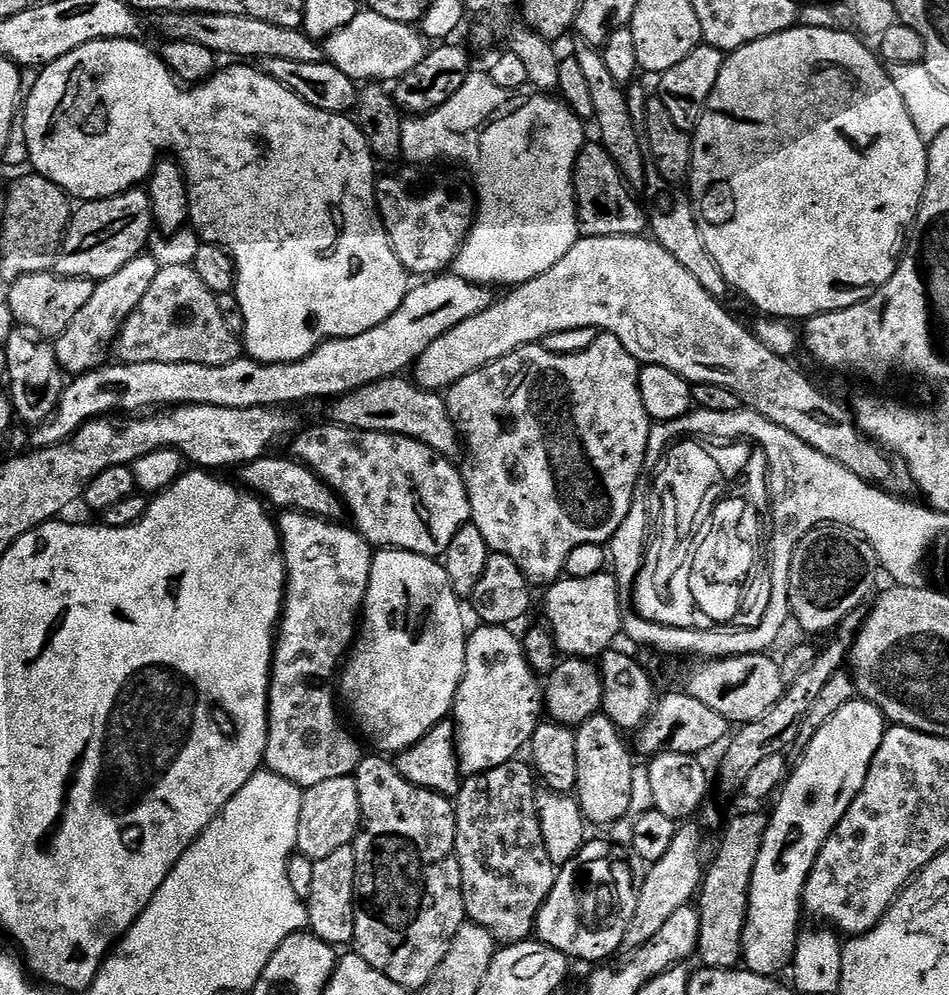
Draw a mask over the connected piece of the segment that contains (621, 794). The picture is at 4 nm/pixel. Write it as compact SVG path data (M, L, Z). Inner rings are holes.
M606 715L590 718L575 729L578 746L578 782L575 795L589 825L611 826L627 817L634 790L634 752L624 745L625 733Z

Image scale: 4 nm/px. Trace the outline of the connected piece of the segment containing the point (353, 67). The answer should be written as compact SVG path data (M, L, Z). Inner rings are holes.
M361 10L350 26L335 32L322 44L327 63L338 66L342 74L346 74L357 82L399 82L406 74L410 74L422 62L426 51L426 40L413 25L402 22L390 22L390 18L382 18L382 14L371 10Z

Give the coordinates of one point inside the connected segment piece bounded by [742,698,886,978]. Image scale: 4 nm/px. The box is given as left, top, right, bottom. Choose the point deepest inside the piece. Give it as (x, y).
(820, 788)

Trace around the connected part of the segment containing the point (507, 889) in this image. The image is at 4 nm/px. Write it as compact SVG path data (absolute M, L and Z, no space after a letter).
M524 776L495 777L496 785L492 796L484 782L468 778L460 785L460 795L455 797L456 810L456 857L462 870L462 890L464 891L464 915L473 924L480 924L496 939L497 945L520 944L536 931L536 919L554 890L557 865L550 862L546 854L546 842L542 842L540 819L535 807L528 806L525 812L515 816L512 807L520 808L528 800L528 780Z

